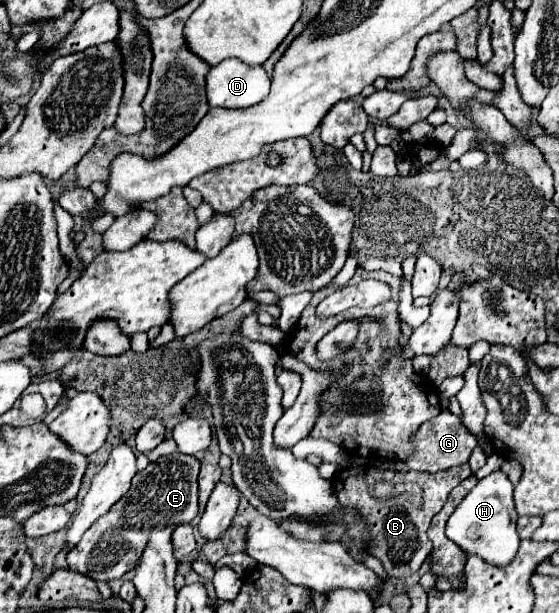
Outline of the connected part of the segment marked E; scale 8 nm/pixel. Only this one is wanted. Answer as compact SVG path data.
M180 451L152 461L144 471L134 475L130 491L116 505L112 505L106 515L96 519L96 523L92 523L92 527L82 535L80 543L66 557L68 567L94 581L122 579L128 571L136 569L140 555L144 553L144 547L148 545L148 535L154 529L190 523L198 515L198 473L200 473L200 459L196 459L194 455L184 455Z

